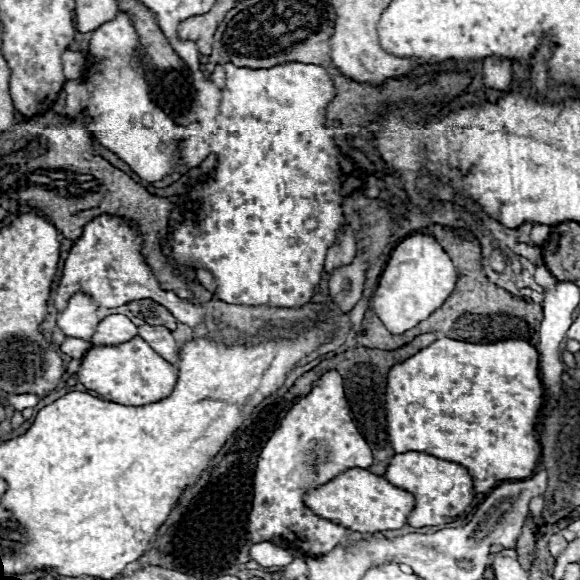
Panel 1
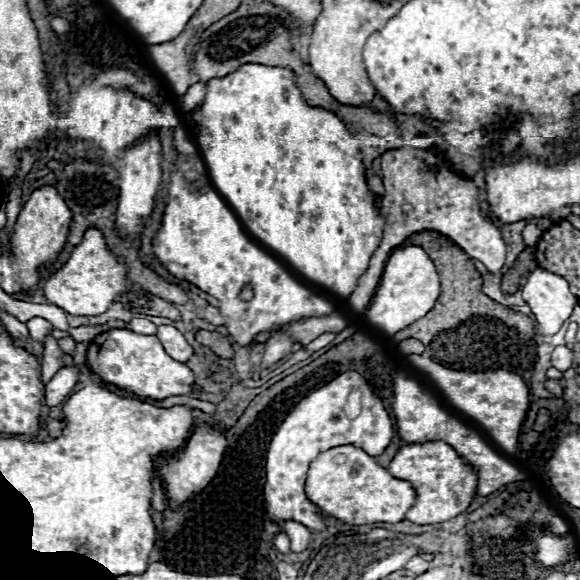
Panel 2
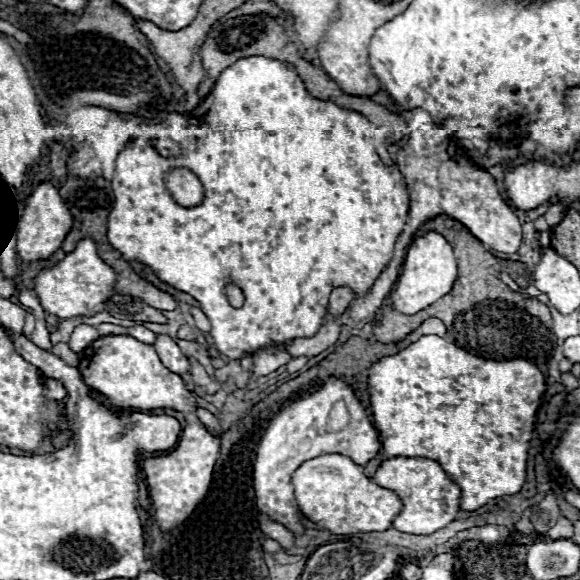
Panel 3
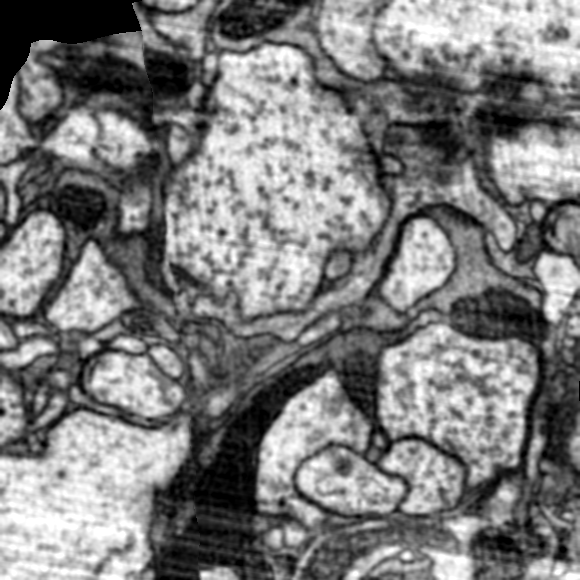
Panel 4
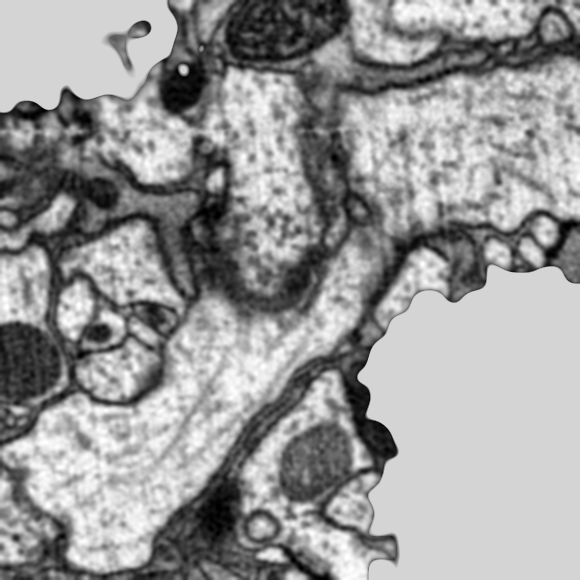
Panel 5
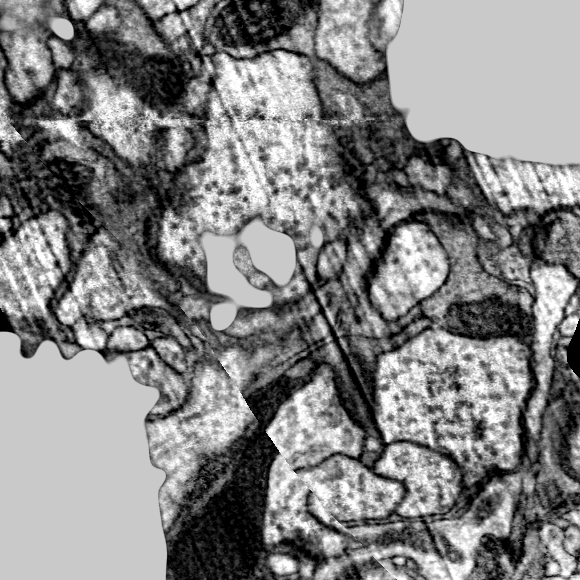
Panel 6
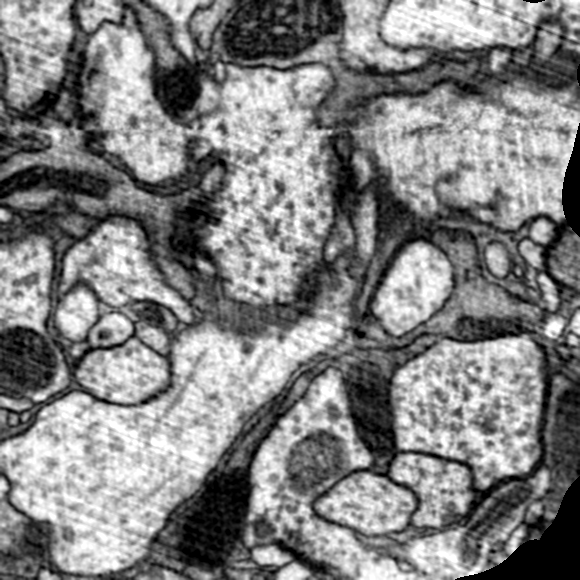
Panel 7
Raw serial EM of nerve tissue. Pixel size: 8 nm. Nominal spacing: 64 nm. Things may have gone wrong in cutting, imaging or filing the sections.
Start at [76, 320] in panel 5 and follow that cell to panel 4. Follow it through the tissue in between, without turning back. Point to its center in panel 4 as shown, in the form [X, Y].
[86, 347]

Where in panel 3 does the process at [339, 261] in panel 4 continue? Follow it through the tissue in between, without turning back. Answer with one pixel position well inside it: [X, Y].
[342, 297]

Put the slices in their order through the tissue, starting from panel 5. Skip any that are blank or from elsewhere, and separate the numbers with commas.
5, 7, 1, 6, 4, 2, 3

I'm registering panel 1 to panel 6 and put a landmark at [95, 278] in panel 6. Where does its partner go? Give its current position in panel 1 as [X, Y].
[87, 268]

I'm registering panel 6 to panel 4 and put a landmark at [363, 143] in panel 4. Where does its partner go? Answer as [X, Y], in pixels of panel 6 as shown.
[357, 147]

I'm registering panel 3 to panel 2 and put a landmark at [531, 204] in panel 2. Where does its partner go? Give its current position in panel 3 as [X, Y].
[541, 195]

